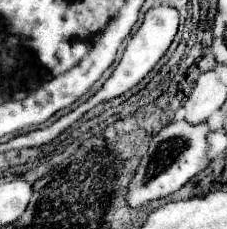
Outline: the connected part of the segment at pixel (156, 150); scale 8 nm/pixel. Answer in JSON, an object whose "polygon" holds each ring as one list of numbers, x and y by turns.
{"polygon":[[172,121,158,135,154,135,150,141,148,153,142,157,138,171,136,171,134,179,130,181,128,195,126,195,128,205,140,207,148,201,168,197,168,195,176,193,180,187,184,187,194,175,204,171,210,163,208,133,210,133,210,127,206,121,198,123,198,125,192,125,188,121]]}

